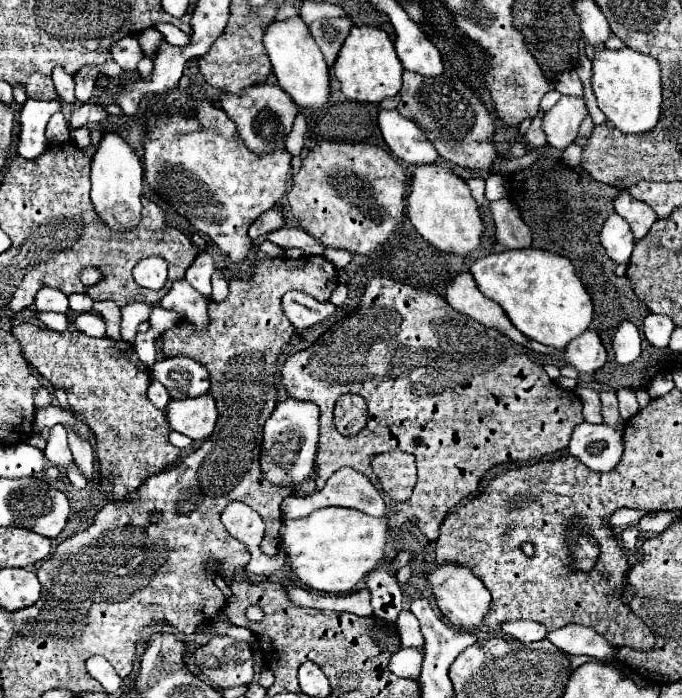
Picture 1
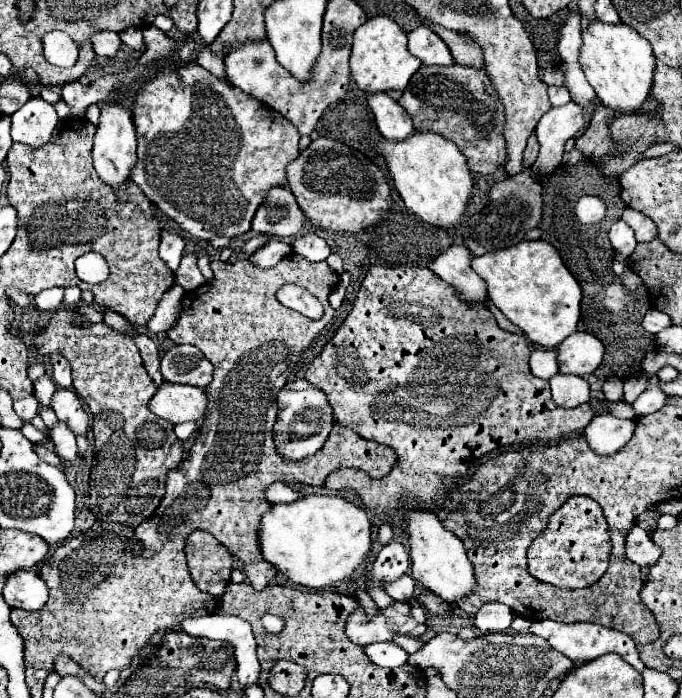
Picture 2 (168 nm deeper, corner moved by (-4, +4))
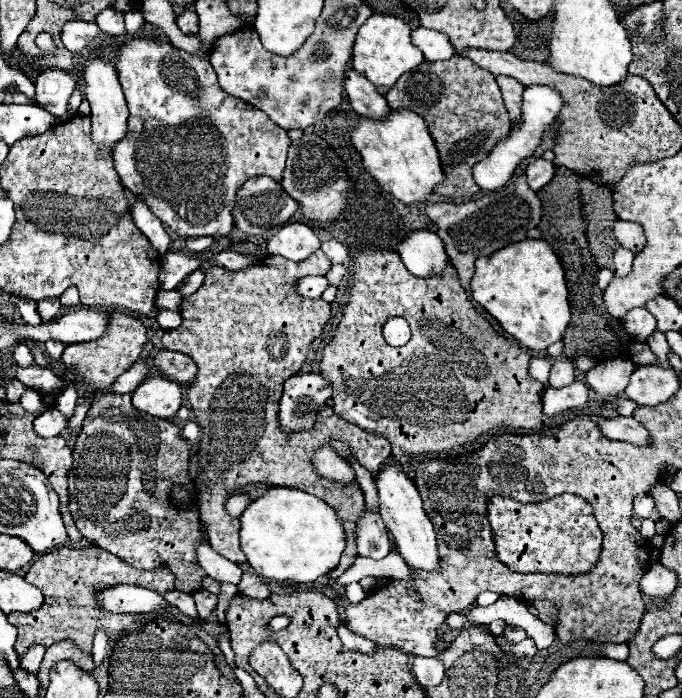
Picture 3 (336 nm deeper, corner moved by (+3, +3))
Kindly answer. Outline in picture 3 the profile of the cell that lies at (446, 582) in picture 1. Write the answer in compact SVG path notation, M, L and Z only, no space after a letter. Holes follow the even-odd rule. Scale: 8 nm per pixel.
M384 464L376 474L376 490L380 500L380 516L392 534L392 540L400 552L400 556L416 570L436 570L438 568L438 548L436 548L436 530L428 520L422 498L408 474L396 464Z

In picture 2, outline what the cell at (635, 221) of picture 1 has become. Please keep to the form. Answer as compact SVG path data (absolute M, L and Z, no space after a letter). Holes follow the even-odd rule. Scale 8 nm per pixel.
M627 207L627 209L623 211L621 219L635 231L637 241L651 241L651 239L657 237L657 227L655 227L655 223L653 223L647 215L639 213L637 209Z

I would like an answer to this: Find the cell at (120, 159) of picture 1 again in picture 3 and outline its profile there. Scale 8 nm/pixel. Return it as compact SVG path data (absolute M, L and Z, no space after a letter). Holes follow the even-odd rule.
M90 58L84 66L84 96L90 102L92 108L92 140L96 144L104 144L108 148L114 148L116 140L124 138L126 132L126 120L128 120L128 106L124 100L122 86L118 82L116 68L102 58Z

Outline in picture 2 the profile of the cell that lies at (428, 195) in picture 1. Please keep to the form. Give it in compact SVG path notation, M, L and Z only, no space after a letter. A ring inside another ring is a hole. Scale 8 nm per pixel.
M415 131L411 139L401 143L383 141L379 145L379 153L385 157L395 189L411 213L421 217L425 223L445 231L463 223L467 203L473 193L473 173L455 143L441 135Z

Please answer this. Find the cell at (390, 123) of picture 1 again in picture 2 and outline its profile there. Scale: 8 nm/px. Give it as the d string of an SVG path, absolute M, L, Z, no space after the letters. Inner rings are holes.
M387 93L367 95L367 101L371 111L375 113L375 123L385 139L405 141L415 133L409 113L397 101L393 101Z

